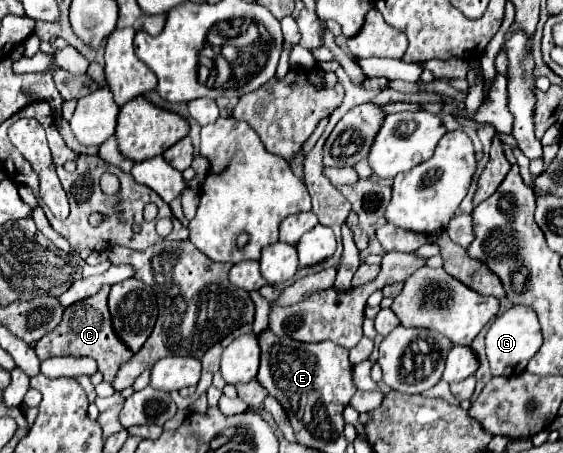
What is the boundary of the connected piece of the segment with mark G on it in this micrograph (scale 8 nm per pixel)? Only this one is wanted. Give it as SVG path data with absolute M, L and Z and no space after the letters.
M510 306L504 314L496 316L486 332L486 356L492 376L516 376L526 370L526 364L542 346L540 322L530 306Z

